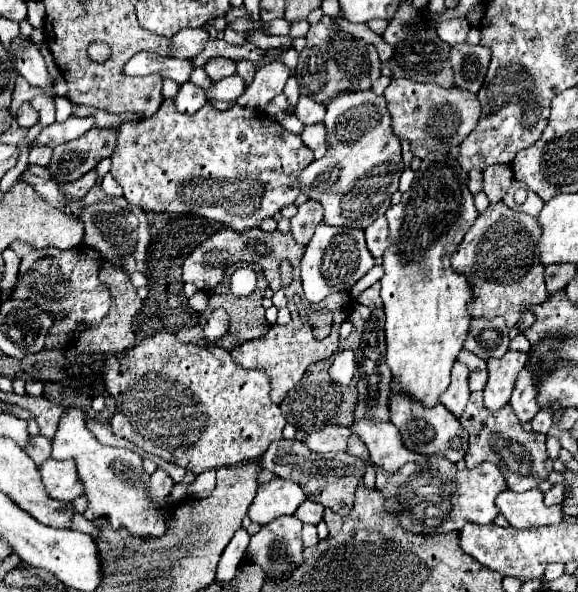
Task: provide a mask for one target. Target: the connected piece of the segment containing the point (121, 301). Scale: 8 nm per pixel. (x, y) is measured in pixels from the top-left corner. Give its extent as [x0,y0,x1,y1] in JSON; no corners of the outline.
[76,266,142,354]

